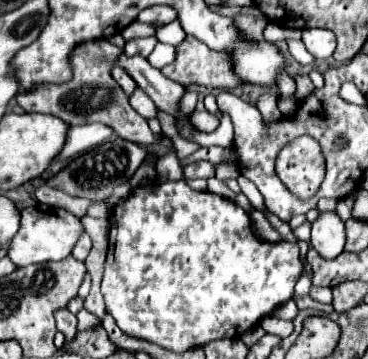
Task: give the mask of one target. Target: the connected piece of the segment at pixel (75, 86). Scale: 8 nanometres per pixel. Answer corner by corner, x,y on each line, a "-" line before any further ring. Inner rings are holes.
106,38
92,40
92,42
82,42
78,44
72,54
70,54
70,66
72,66
72,80
66,84
38,84
30,92
22,92
16,96
16,102
24,108
24,112
42,112
42,114
52,114
68,122
70,126
74,124
90,124
90,122
102,122
114,132
130,142
136,144
156,144
162,140
162,136
156,136
150,128
148,122
130,108
126,92
118,88
116,80
110,76
110,70
118,62
122,50
114,44
110,44

